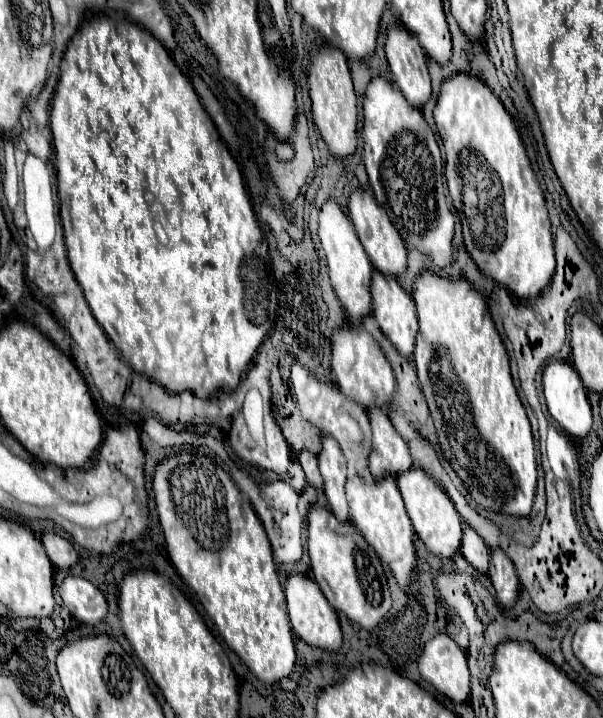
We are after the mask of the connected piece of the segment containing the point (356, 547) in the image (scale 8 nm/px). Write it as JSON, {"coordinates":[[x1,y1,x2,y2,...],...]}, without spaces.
{"coordinates":[[312,507,308,513,308,555,314,581,322,589,328,603,344,613,352,623,372,631,390,611,392,599,386,575,374,549,356,533,350,521,340,523,326,507]]}

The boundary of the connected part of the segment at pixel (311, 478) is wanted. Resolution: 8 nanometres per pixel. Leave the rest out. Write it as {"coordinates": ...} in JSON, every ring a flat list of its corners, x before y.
{"coordinates":[[304,451,304,453,298,455,298,463,300,463,300,467,306,473,308,485,312,485,316,491,322,491,322,475,318,471,318,459,316,459,316,455]]}

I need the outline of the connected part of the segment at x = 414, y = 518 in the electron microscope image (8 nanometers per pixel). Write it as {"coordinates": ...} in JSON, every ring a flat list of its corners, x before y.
{"coordinates":[[412,467,410,473,400,473,396,477,396,483,402,493,412,527,422,539,422,543,428,547,428,551,432,551,438,557,454,559,462,545,462,519,456,513,454,505,448,501,448,495,426,473,420,473,416,467]]}

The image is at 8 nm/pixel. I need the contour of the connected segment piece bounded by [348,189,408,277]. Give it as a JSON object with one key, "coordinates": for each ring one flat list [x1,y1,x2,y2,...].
{"coordinates":[[366,189,354,191,348,199,348,215,350,215,350,221,356,229,356,235,358,235,360,243,364,245,364,251,368,253,368,259,372,261,374,269,380,271,382,275,400,277,408,267,406,247,404,247,402,237,396,233,396,227,388,221,388,215,384,213,384,209,380,209,380,205,376,205,376,199,372,197,372,193]]}

